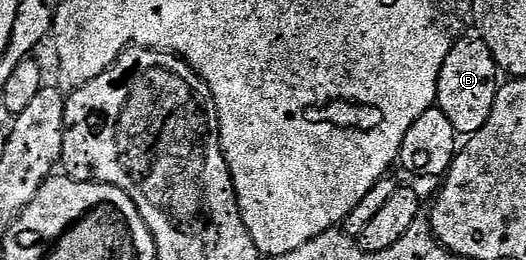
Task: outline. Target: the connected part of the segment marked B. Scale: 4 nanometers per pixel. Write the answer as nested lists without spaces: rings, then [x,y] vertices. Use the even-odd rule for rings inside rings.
[[[481,38],[474,40],[455,39],[450,52],[444,58],[438,75],[438,98],[436,107],[448,122],[452,122],[455,133],[473,134],[481,130],[494,105],[500,87],[500,69],[492,58],[488,46]]]

